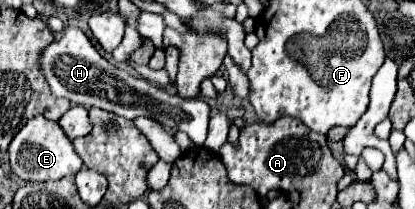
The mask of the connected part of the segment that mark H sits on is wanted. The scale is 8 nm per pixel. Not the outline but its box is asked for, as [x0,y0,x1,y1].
[39,27,211,145]

